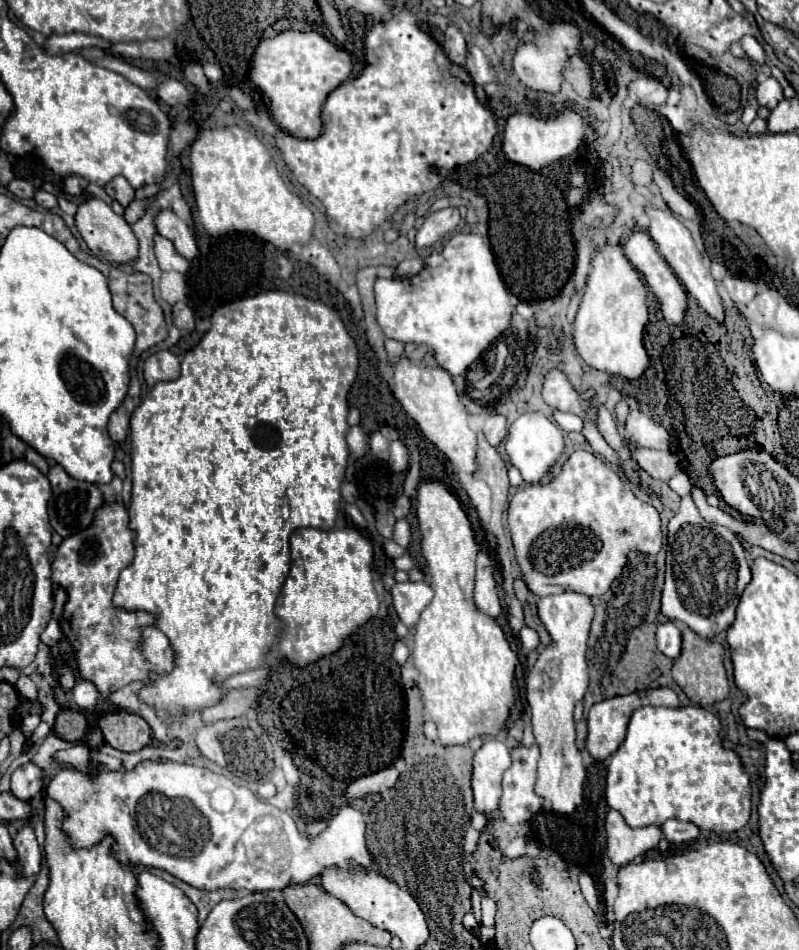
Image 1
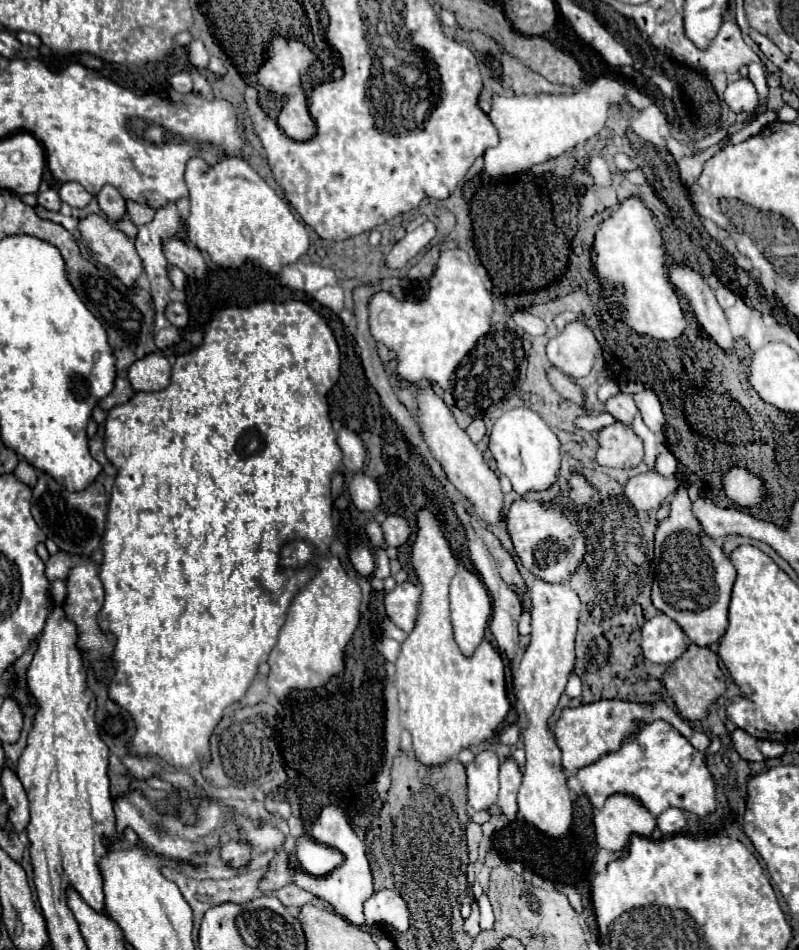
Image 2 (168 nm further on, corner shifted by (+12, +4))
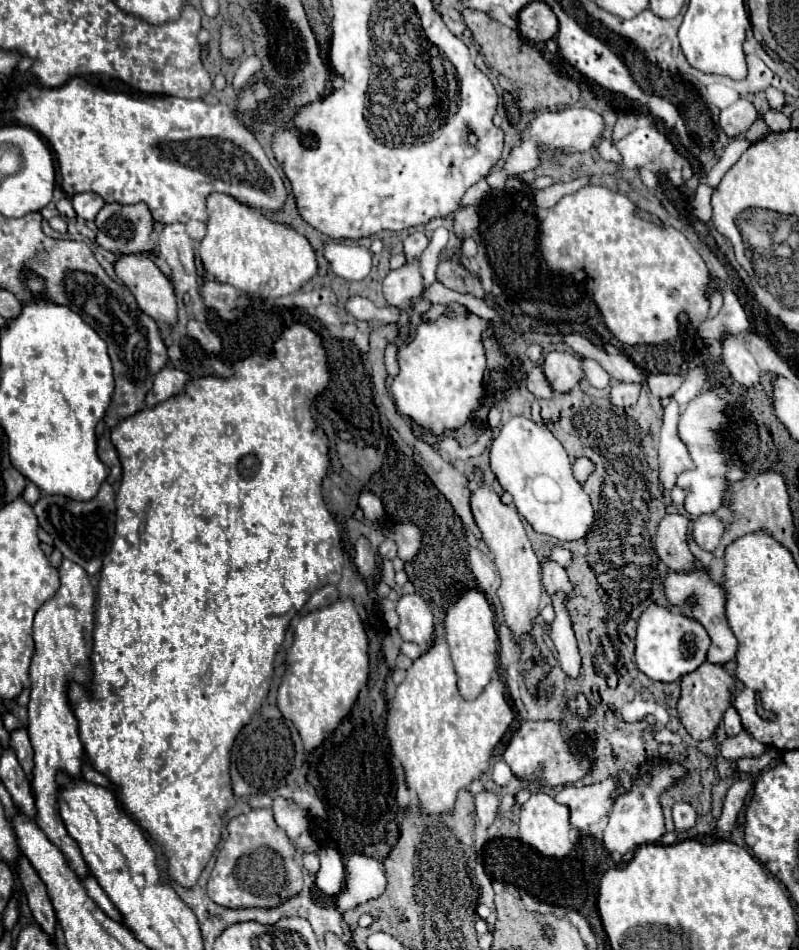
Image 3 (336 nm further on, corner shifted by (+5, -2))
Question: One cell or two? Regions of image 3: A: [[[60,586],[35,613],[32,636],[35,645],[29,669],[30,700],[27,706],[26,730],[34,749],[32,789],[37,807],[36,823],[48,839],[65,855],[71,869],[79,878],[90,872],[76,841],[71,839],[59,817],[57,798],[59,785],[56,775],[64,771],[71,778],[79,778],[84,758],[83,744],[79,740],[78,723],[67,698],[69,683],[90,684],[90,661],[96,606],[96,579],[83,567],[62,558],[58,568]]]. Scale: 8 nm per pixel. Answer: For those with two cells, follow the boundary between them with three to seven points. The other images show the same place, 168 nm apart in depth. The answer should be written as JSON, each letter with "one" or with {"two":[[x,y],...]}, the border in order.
{"A":"one"}

